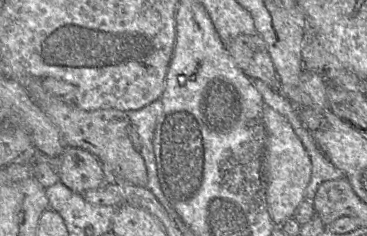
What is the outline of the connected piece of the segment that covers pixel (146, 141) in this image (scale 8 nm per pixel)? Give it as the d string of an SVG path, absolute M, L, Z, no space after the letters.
M157 99L140 109L130 110L127 114L131 124L137 130L142 143L140 152L144 158L148 176L146 188L155 195L167 212L166 207L170 205L160 191L154 152L154 135L162 111L163 103L160 99Z

